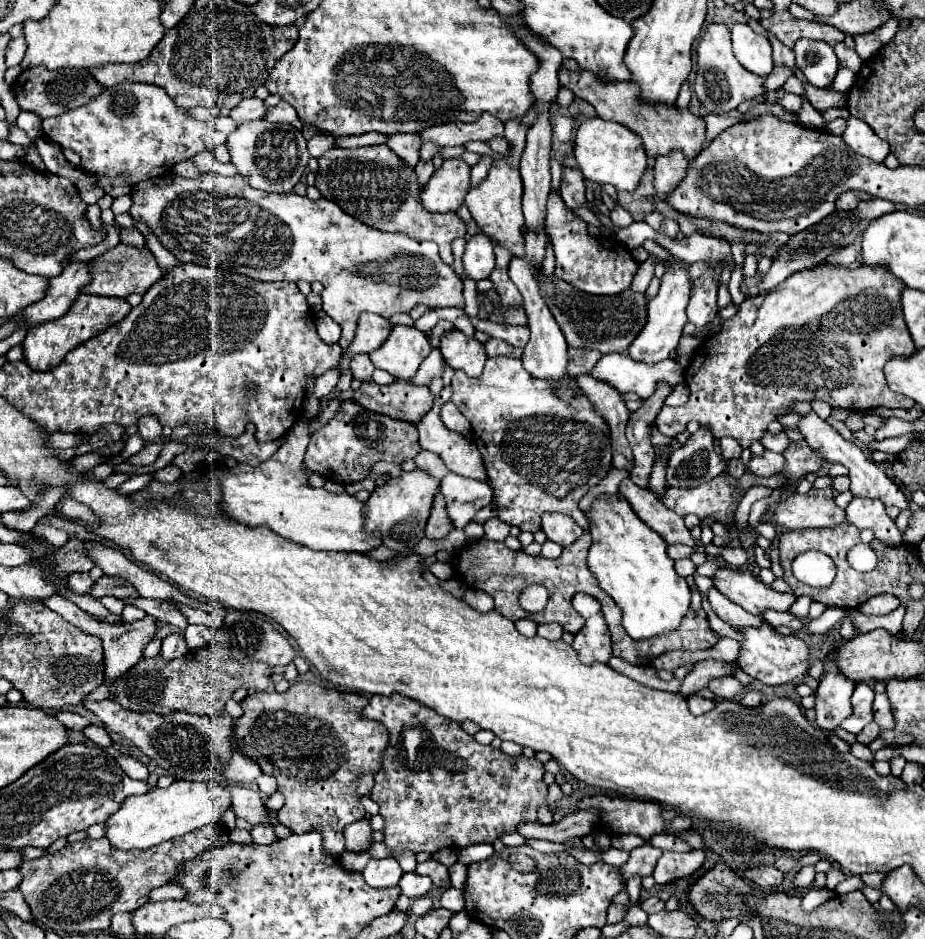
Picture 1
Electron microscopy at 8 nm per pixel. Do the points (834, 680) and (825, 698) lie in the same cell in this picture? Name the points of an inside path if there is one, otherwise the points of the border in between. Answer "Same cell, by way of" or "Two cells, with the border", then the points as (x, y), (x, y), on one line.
Same cell, by way of (827, 688)

